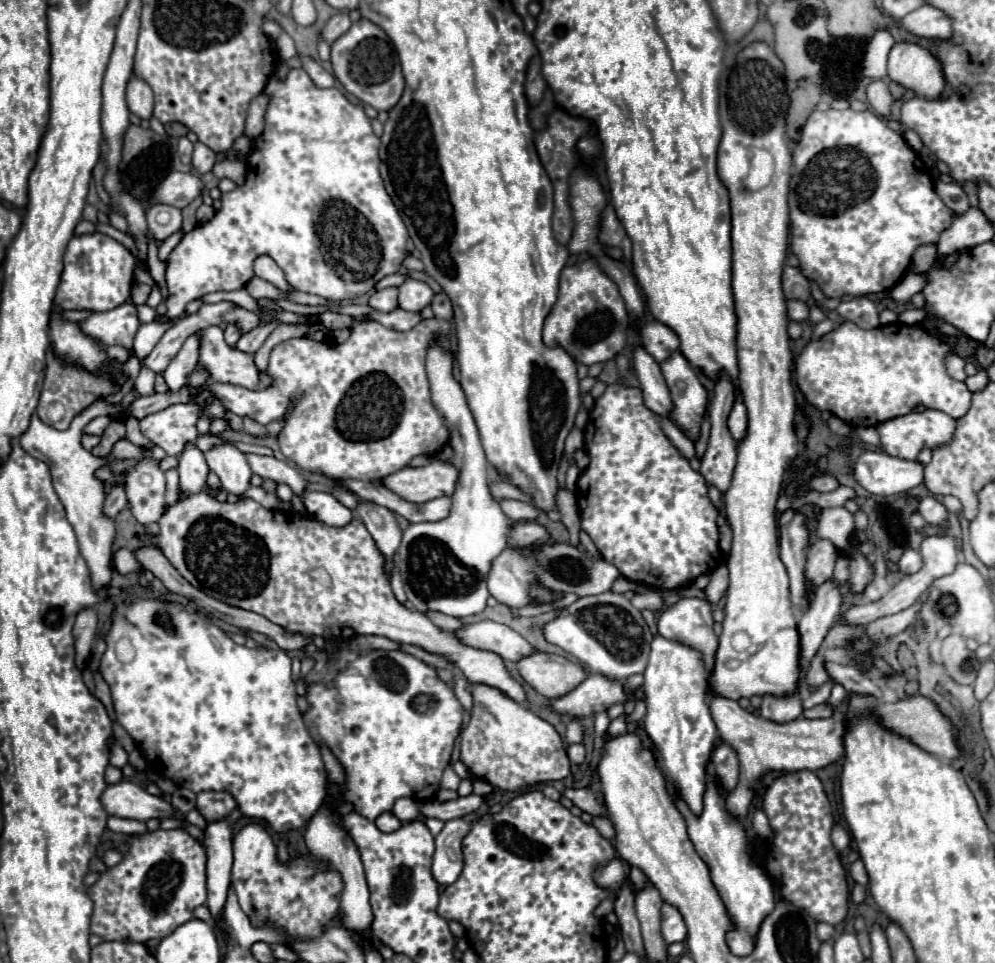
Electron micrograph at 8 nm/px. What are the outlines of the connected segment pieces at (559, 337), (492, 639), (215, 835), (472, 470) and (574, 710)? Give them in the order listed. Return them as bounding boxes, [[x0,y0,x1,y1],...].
[[543,261,629,365],[453,621,535,661],[205,819,233,919],[399,339,509,617],[549,673,627,717]]

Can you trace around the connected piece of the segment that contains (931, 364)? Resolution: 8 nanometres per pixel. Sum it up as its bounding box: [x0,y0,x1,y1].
[795,321,971,427]

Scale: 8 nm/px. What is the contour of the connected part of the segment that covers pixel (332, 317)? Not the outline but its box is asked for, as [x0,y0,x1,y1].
[317,313,355,331]

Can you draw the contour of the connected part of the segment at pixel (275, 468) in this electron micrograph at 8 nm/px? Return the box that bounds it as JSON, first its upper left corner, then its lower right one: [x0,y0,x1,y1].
[247,453,307,495]

